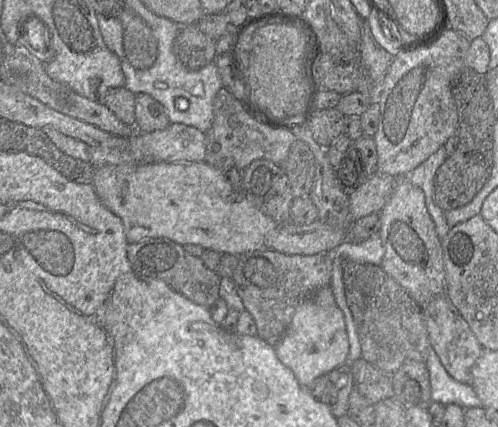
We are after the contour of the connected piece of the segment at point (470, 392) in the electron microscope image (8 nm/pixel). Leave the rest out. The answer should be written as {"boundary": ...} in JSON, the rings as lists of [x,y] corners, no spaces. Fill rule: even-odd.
{"boundary":[[[433,348],[429,351],[426,366],[430,376],[432,401],[442,403],[445,406],[456,404],[463,409],[482,406],[473,387],[452,378]]]}

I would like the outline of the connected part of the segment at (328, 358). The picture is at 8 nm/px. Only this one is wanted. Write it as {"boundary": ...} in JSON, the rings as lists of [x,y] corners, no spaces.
{"boundary":[[[331,286],[320,288],[298,306],[284,335],[273,346],[278,359],[292,370],[306,389],[315,378],[349,363],[345,318],[335,301]]]}

